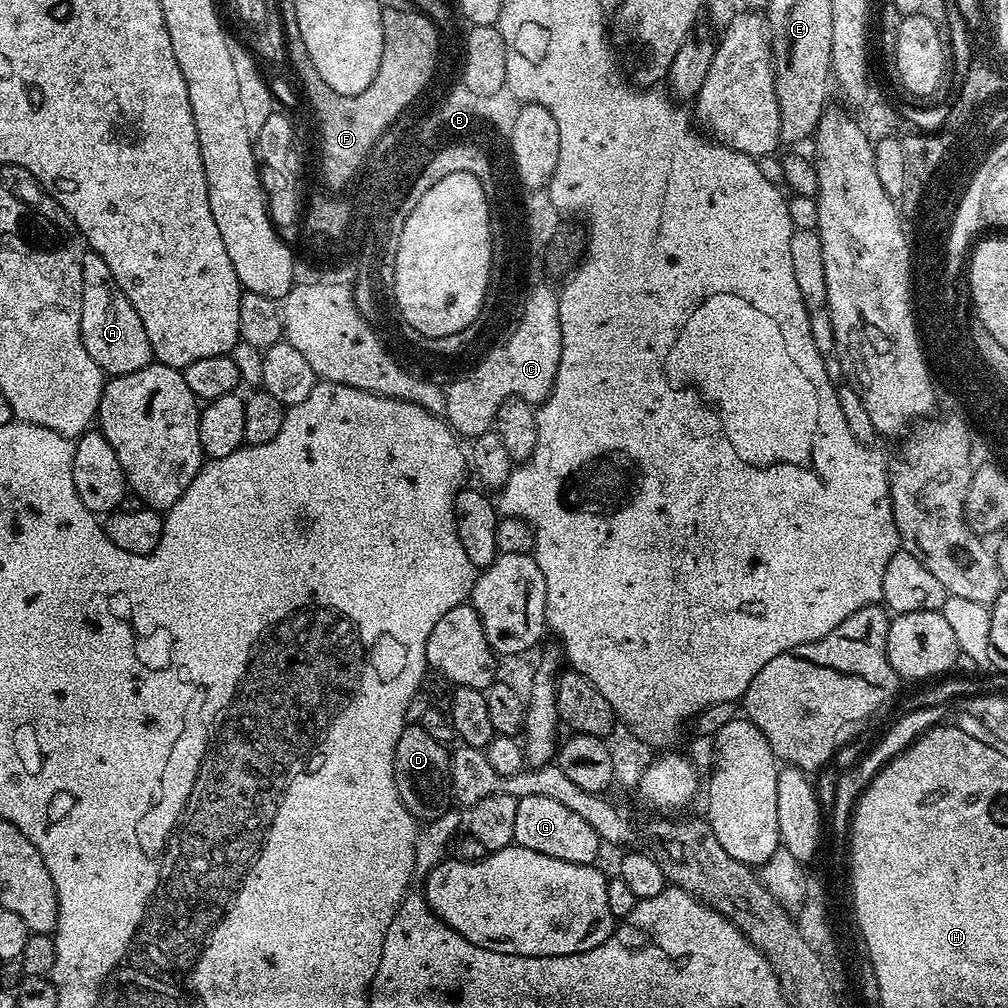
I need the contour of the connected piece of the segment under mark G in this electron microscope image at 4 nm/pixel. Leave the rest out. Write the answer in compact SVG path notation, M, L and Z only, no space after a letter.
M521 796L517 799L518 815L514 817L514 841L526 850L538 850L538 854L550 854L550 858L562 858L562 862L596 864L602 842L574 810L566 810L562 802L541 796Z

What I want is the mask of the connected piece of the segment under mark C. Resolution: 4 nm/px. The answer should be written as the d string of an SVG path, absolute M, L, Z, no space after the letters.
M547 282L532 292L523 323L511 343L503 347L504 352L489 356L467 379L453 379L450 386L447 385L442 416L457 437L475 438L489 431L498 414L498 406L502 406L506 398L517 396L536 406L552 392L562 354L560 297L552 286Z

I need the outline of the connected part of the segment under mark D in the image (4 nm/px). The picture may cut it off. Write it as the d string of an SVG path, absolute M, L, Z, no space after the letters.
M408 724L402 730L398 746L394 746L394 782L406 810L417 821L427 822L449 811L450 796L446 791L450 784L449 763L449 749L434 742L434 738L430 738L430 734L426 734L426 730L422 730L419 724Z

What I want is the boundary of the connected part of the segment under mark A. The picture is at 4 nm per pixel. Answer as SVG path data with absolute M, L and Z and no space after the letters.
M88 250L85 253L85 256L79 257L82 274L82 346L86 346L86 354L90 354L90 358L94 358L96 365L109 377L134 374L134 370L142 370L154 360L150 338L146 338L146 326L142 326L138 310L130 306L130 298L126 298L118 282L114 282L110 266L106 266L104 259L96 252Z

